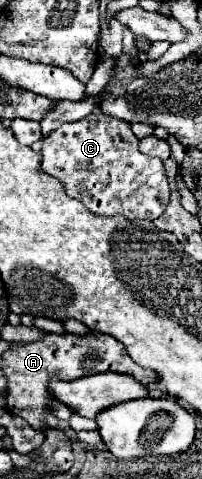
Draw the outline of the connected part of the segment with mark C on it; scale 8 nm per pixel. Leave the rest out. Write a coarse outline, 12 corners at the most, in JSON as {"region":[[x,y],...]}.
{"region":[[107,114],[43,138],[41,168],[97,216],[157,220],[159,158]]}

